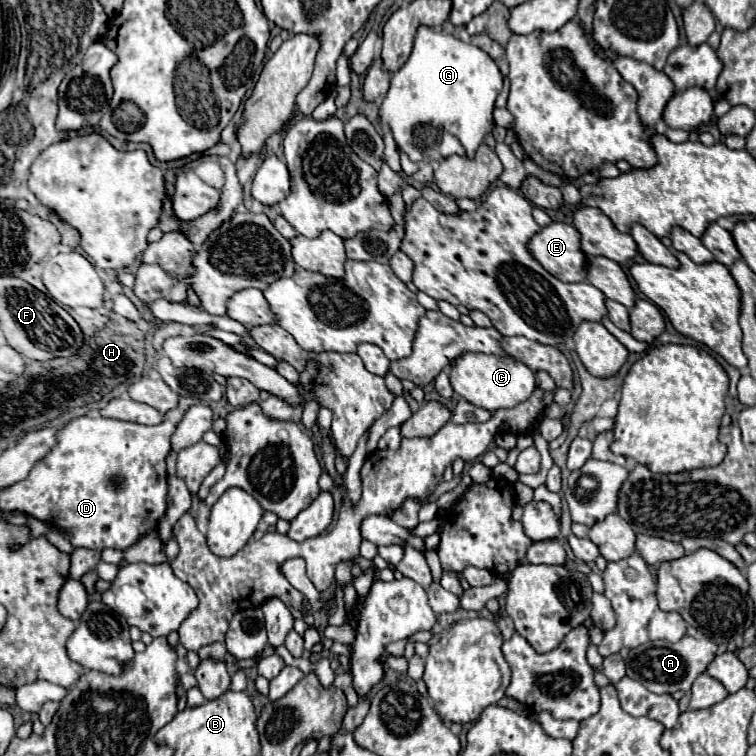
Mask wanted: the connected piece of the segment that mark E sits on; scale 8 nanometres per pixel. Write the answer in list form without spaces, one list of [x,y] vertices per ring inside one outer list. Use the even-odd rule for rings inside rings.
[[[549,223],[529,239],[527,249],[553,277],[563,283],[575,283],[587,279],[587,259],[579,239],[573,225]]]

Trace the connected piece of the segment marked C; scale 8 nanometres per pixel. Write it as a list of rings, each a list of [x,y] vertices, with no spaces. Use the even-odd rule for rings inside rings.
[[[463,353],[451,365],[449,381],[455,393],[487,411],[507,409],[523,403],[535,389],[535,373],[507,355],[485,355],[485,353]]]

